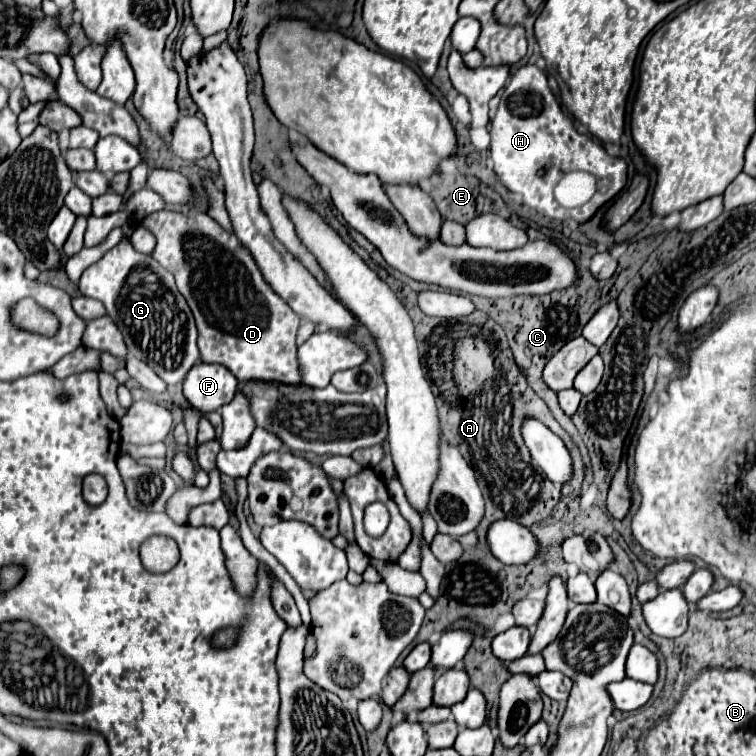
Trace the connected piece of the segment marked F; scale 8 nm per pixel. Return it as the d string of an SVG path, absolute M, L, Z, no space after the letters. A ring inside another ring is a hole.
M199 362L189 370L183 382L183 396L187 398L189 406L201 414L215 412L231 402L235 390L237 380L233 380L233 374L221 364Z

